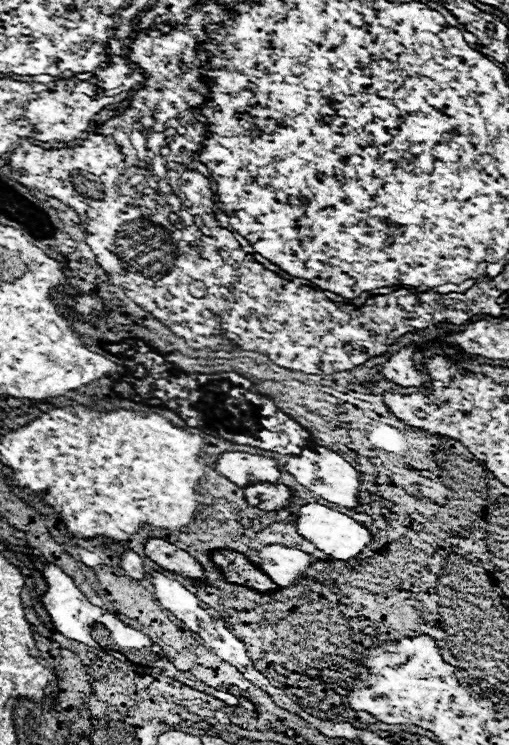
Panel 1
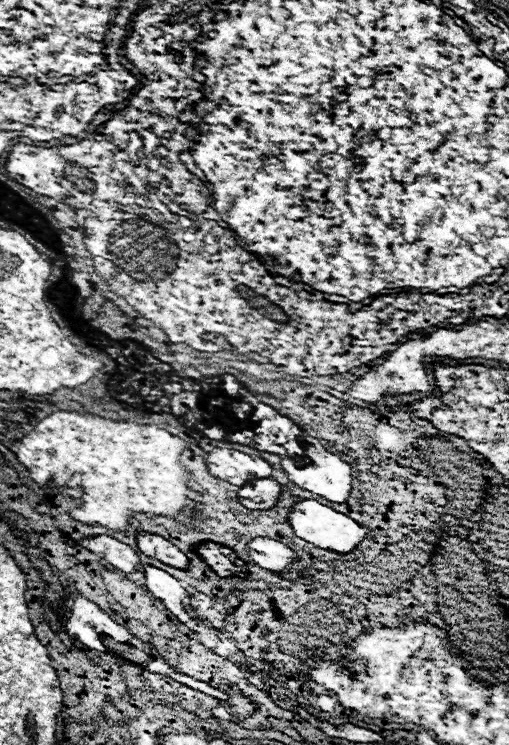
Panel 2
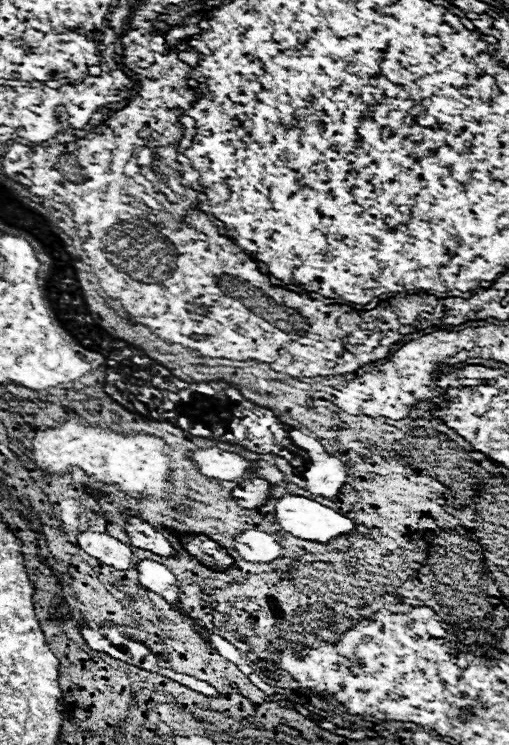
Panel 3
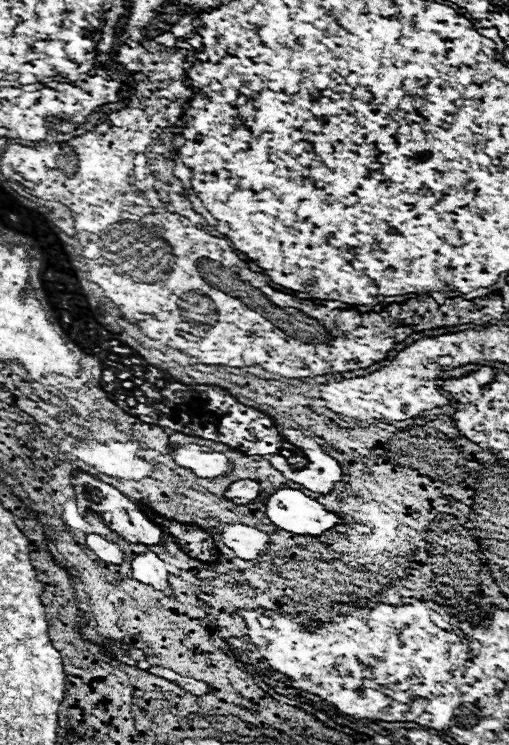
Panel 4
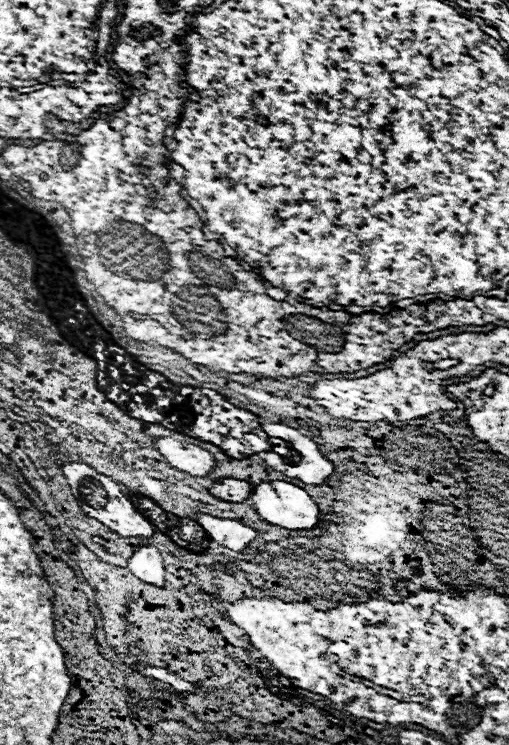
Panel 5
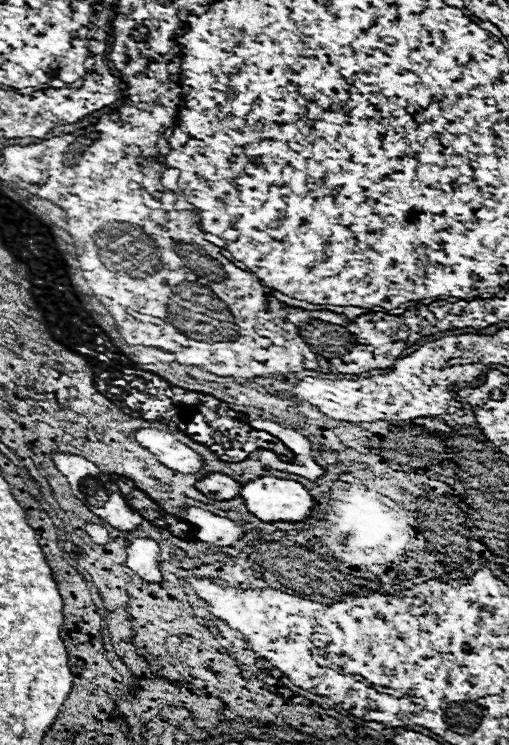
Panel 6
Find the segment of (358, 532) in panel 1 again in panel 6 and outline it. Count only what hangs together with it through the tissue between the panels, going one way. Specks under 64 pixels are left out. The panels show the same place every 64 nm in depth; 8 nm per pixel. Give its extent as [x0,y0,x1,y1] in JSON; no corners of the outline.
[240,476,312,522]

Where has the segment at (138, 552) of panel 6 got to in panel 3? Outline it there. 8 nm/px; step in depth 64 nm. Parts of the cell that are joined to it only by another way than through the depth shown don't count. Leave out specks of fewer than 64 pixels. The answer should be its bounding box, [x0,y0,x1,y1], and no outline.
[136,560,178,604]

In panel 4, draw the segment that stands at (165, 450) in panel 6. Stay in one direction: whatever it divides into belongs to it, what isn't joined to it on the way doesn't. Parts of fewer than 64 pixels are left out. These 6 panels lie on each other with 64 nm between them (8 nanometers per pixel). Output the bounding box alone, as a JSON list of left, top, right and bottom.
[170,444,230,478]

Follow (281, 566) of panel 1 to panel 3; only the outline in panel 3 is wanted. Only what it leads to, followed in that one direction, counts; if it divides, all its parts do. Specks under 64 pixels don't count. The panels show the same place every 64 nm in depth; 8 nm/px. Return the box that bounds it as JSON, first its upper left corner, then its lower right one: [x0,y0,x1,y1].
[234,530,280,562]

